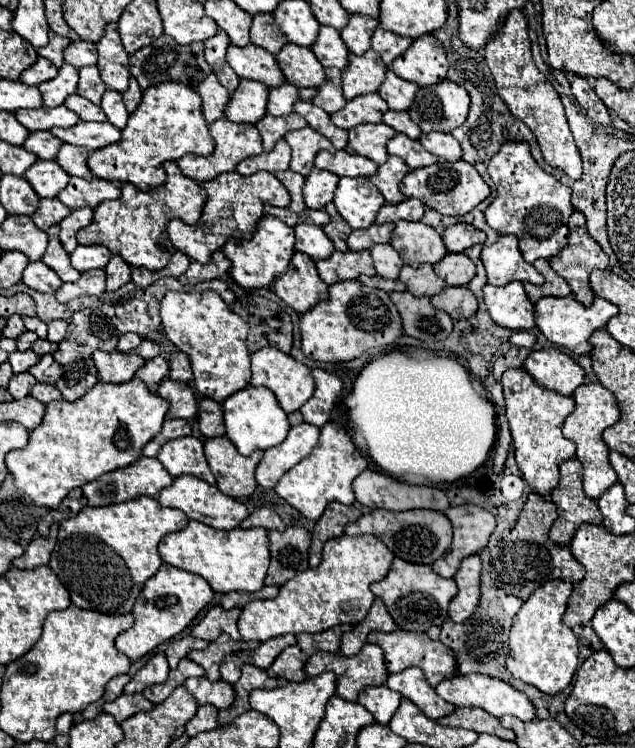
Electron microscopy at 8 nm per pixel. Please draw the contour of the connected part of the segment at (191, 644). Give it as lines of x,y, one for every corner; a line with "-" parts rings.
191,635
183,636
181,639
169,642
165,654
169,660
169,668
177,668
177,662
187,656
189,650
204,650
208,647
209,643
199,638
193,638

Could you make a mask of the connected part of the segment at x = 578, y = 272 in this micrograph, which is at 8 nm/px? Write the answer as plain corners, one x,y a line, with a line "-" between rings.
575,210
569,218
569,244
549,260
551,268
567,280
575,298
589,306
589,274
595,268
607,268
607,254
587,232
585,216

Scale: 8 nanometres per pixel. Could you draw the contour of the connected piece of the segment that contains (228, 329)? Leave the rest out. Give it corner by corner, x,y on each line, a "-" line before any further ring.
167,292
161,300
161,320
167,338
189,356
195,374
195,388
217,402
249,386
247,322
235,314
217,292

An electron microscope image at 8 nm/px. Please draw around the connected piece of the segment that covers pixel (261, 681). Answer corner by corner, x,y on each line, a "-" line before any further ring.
245,664
241,670
241,678
235,682
235,702
231,708
219,710
219,724
229,724
233,718
241,716
243,712
247,712
251,708
249,706
251,690
275,688
275,686
285,686
285,684
287,684
285,678
271,678
271,676
267,676
265,670

